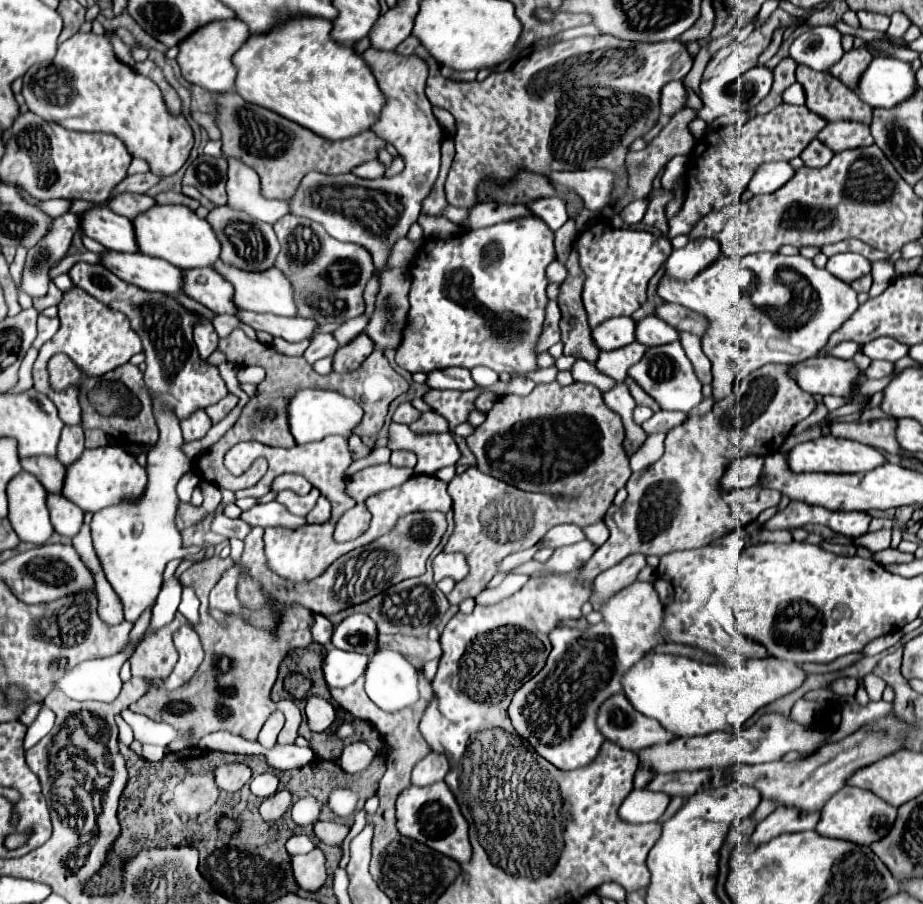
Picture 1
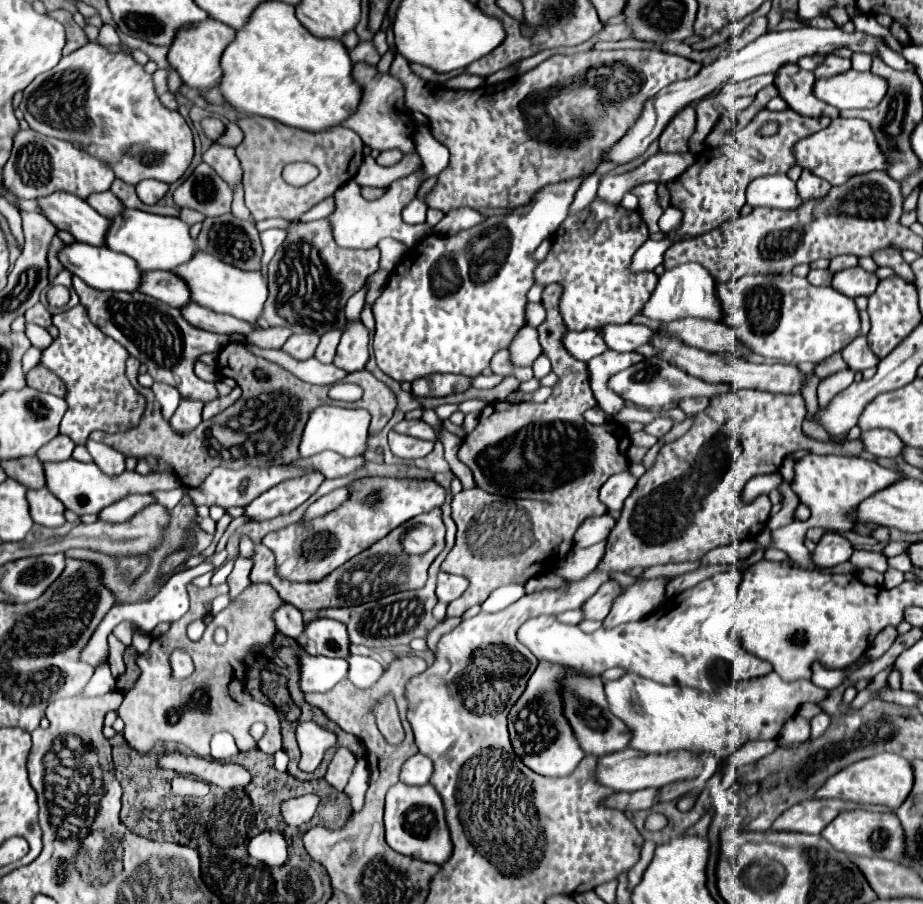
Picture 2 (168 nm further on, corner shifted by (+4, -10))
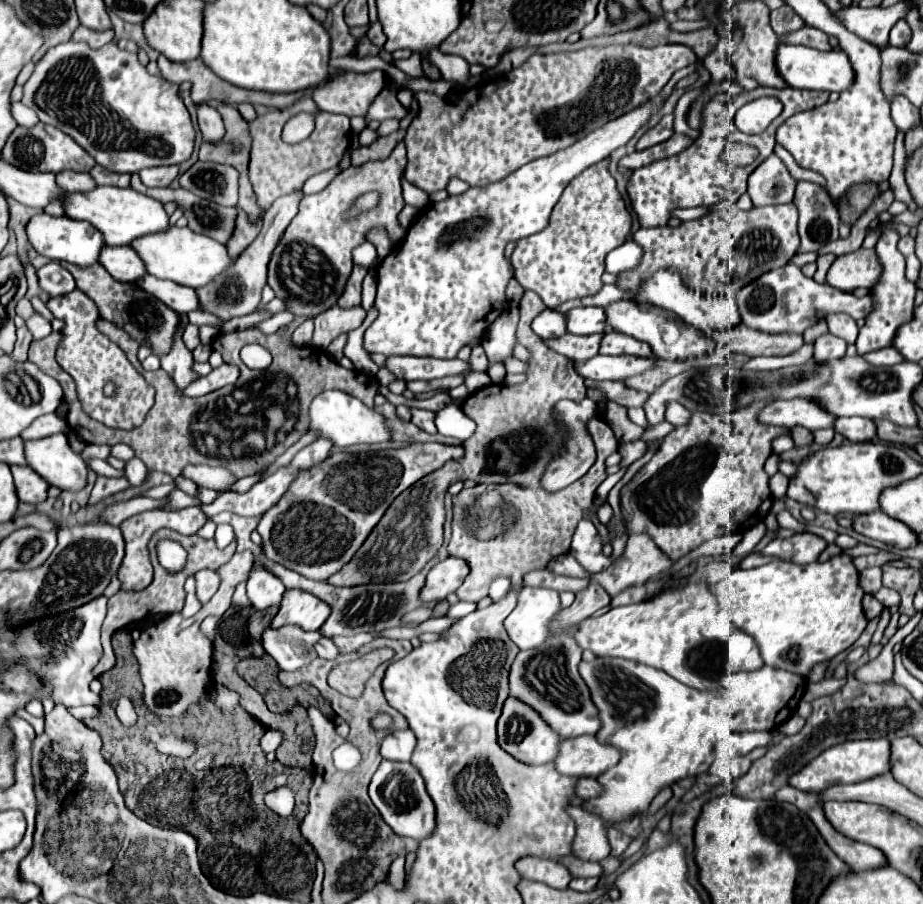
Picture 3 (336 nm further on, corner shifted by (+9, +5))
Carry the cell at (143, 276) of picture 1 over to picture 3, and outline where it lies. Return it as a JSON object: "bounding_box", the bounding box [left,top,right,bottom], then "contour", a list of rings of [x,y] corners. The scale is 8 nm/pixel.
{"bounding_box":[25,213,105,265],"contour":[[[37,213],[33,215],[27,225],[25,225],[29,243],[33,249],[53,261],[69,261],[75,265],[93,265],[99,259],[99,249],[105,245],[103,235],[91,227],[87,221],[75,221],[69,217],[51,217],[47,213]]]}

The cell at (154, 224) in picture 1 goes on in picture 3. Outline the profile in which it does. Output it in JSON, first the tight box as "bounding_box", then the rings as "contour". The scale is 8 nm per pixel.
{"bounding_box":[63,187,169,245],"contour":[[[95,187],[89,193],[67,193],[63,195],[63,209],[65,215],[71,219],[89,221],[103,235],[107,245],[129,245],[137,237],[169,227],[169,217],[163,205],[133,189]]]}

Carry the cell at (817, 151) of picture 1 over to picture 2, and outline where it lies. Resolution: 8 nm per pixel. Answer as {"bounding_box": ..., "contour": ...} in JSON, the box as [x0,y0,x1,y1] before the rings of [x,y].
{"bounding_box":[798,168,832,198],"contour":[[[804,168],[802,170],[802,176],[800,176],[800,180],[798,180],[798,194],[800,194],[800,198],[816,198],[816,196],[826,196],[828,194],[828,190],[832,188],[826,180],[822,180],[820,176],[816,176],[816,174],[812,174],[808,168]]]}

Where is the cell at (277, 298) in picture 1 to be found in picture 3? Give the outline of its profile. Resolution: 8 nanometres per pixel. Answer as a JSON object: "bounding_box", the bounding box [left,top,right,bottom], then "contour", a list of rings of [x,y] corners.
{"bounding_box":[131,225,233,289],"contour":[[[171,225],[159,233],[143,235],[139,239],[131,241],[131,247],[135,249],[139,259],[143,261],[147,273],[151,273],[153,277],[159,277],[159,279],[175,281],[177,285],[193,287],[193,289],[213,281],[213,277],[223,273],[223,269],[227,269],[227,265],[233,261],[227,255],[225,245],[221,245],[219,241],[213,241],[205,235],[199,235],[199,233],[191,231],[189,227],[179,229],[175,225]]]}

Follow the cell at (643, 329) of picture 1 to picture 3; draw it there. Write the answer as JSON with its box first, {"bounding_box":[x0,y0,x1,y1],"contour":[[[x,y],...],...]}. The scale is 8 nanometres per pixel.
{"bounding_box":[565,307,607,335],"contour":[[[575,307],[565,313],[567,333],[573,335],[591,335],[591,333],[605,333],[607,321],[603,317],[603,309],[599,307]]]}

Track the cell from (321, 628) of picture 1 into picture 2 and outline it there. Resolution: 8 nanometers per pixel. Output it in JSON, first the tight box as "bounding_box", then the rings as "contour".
{"bounding_box":[276,604,304,638],"contour":[[[292,604],[280,606],[280,612],[276,612],[276,626],[282,634],[290,638],[298,638],[304,632],[304,618],[302,612],[296,610]]]}

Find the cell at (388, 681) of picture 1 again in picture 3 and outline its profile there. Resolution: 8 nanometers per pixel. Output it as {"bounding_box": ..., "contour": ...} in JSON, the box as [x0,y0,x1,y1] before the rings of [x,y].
{"bounding_box":[315,637,339,659],"contour":[[[321,637],[321,639],[317,641],[315,651],[317,651],[317,655],[323,657],[323,659],[335,659],[335,657],[339,657],[339,649],[337,649],[335,643],[333,643],[331,639],[327,639],[327,637]]]}

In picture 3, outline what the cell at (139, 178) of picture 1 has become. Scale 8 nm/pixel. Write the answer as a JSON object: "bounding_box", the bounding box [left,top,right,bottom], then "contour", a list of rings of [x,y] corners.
{"bounding_box":[139,167,179,187],"contour":[[[179,167],[143,169],[139,175],[147,187],[169,187],[173,183],[173,179],[177,179],[177,175],[179,175]]]}

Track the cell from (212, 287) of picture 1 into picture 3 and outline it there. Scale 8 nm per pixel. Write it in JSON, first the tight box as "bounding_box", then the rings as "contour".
{"bounding_box":[99,245,145,281],"contour":[[[103,245],[99,253],[99,265],[107,269],[107,273],[117,281],[135,281],[145,275],[143,263],[131,247],[109,247]]]}

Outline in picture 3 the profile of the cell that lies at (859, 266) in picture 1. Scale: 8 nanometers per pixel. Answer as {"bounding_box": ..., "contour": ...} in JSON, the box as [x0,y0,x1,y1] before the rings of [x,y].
{"bounding_box":[827,247,883,293],"contour":[[[861,247],[833,261],[827,273],[827,283],[847,293],[851,293],[857,287],[873,289],[881,277],[881,271],[883,267],[879,263],[875,249]]]}

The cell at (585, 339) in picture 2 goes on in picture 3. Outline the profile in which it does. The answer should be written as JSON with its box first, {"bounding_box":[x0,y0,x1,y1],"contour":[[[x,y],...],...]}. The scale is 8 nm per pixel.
{"bounding_box":[531,309,567,339],"contour":[[[545,309],[531,321],[531,329],[541,337],[541,339],[551,339],[551,337],[561,337],[567,333],[563,325],[563,315],[551,309]]]}

